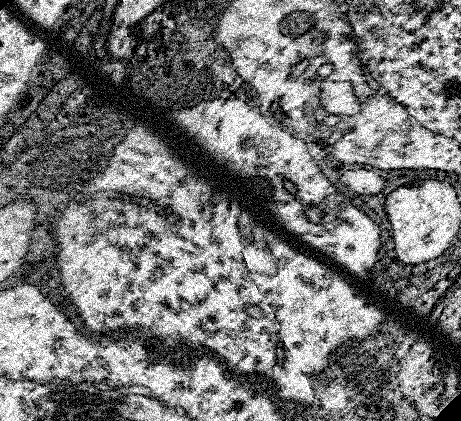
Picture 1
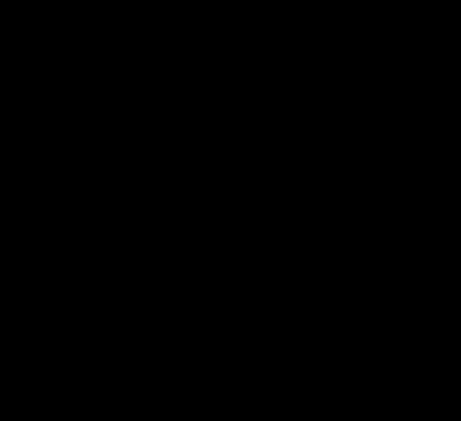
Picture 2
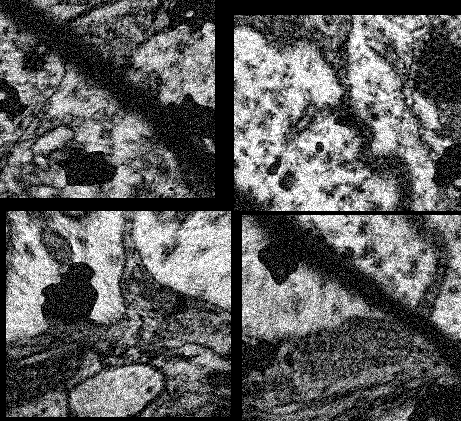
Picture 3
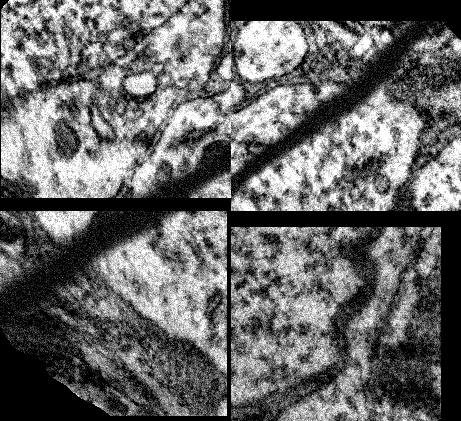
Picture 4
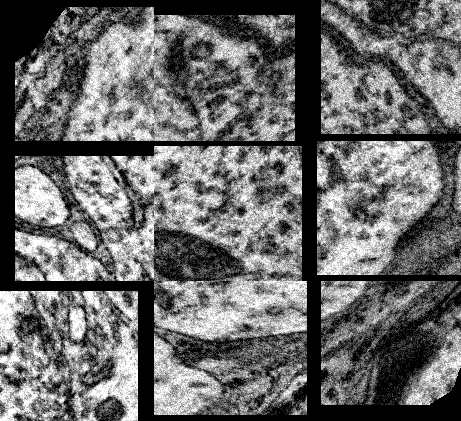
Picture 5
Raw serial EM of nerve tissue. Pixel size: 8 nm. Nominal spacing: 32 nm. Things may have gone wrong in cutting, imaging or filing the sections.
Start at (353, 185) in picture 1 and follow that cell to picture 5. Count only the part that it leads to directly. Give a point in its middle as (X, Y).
(84, 235)

